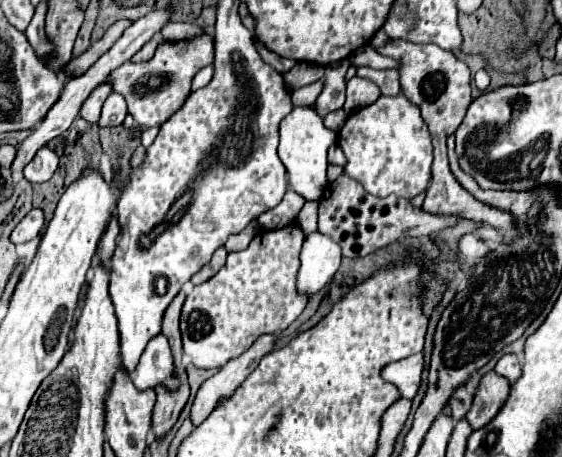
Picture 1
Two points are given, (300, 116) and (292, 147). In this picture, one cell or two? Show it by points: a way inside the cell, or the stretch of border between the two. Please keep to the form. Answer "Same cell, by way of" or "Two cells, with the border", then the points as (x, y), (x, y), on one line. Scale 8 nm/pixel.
Same cell, by way of (290, 132)

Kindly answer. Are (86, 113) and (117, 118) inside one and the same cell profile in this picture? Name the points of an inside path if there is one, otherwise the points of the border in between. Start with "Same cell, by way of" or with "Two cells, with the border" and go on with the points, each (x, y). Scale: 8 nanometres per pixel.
Two cells, with the border (99, 122), (103, 103), (105, 102), (105, 99), (113, 91)

